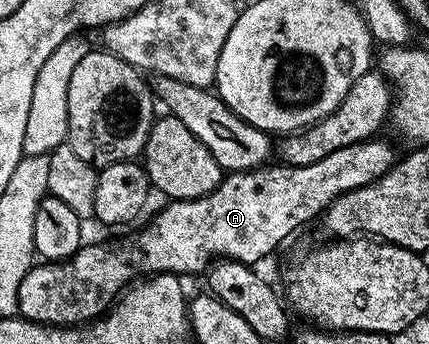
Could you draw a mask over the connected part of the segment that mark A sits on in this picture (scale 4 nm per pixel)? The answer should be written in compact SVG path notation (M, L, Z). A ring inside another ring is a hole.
M374 137L364 143L347 145L347 149L335 149L335 153L311 165L266 165L256 167L253 171L226 174L220 185L203 197L166 202L166 207L134 239L125 239L110 247L82 245L70 259L38 262L25 274L17 290L20 318L43 323L47 327L76 327L91 323L106 314L127 285L138 278L137 271L186 277L197 275L201 270L202 274L210 264L220 259L234 259L235 262L257 265L260 259L267 258L296 227L311 222L316 215L318 218L343 193L351 193L352 190L371 185L376 179L383 177L398 159L398 153L393 152L381 137Z

